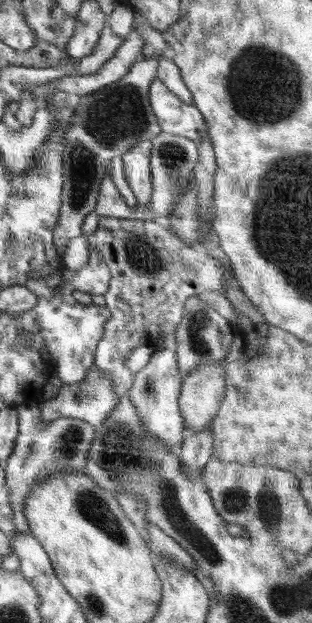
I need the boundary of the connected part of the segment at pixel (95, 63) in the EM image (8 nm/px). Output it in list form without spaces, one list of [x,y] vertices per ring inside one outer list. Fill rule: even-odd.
[[[104,27],[92,53],[86,55],[86,58],[76,60],[75,75],[83,76],[97,72],[116,53],[122,43],[122,38]]]

